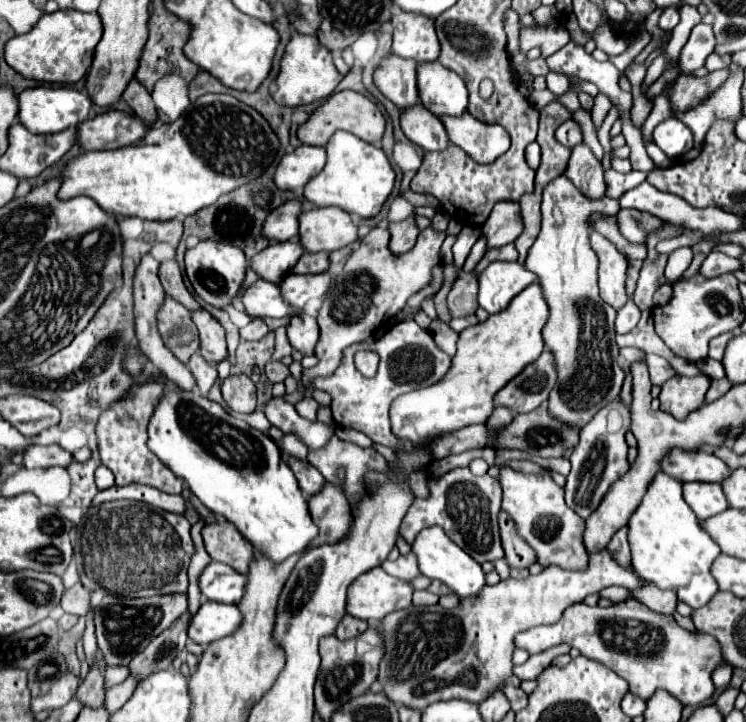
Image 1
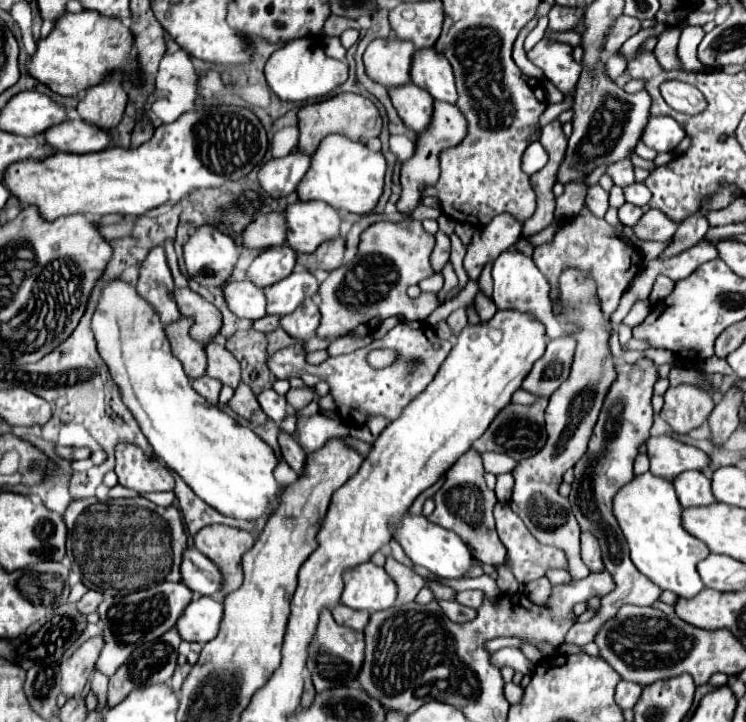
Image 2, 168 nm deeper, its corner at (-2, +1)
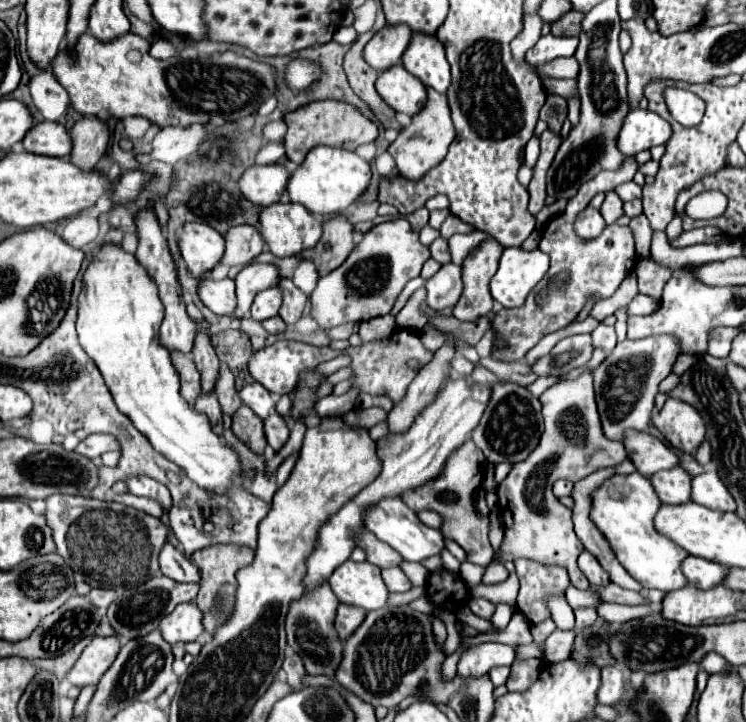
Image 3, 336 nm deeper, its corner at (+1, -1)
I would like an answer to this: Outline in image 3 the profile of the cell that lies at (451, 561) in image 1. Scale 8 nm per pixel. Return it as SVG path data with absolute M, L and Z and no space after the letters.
M387 497L387 501L379 501L379 505L371 505L371 509L367 509L367 517L363 517L363 525L367 525L367 529L375 533L379 541L391 545L405 561L423 561L431 555L439 555L441 549L445 549L441 531L423 525L417 513L411 511L401 501L401 497Z

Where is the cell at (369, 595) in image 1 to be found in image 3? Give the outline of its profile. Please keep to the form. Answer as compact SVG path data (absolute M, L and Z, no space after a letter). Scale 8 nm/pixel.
M347 561L329 577L329 585L337 599L345 605L363 607L367 611L381 609L387 603L387 587L381 579L381 569L363 561Z

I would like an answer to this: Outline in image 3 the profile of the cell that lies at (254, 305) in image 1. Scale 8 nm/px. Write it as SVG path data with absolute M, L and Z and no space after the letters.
M229 277L225 279L201 279L197 295L207 309L217 315L233 315L235 311L235 285Z

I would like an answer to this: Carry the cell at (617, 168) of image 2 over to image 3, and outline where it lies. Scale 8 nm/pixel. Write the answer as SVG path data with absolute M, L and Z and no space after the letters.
M627 159L623 161L623 169L617 171L601 171L587 183L583 183L575 197L567 201L567 207L561 215L551 219L543 231L539 249L551 257L551 267L547 271L547 277L535 285L531 291L531 297L527 297L527 305L523 309L499 309L493 319L493 331L495 339L503 341L507 349L493 349L493 357L499 361L519 361L527 355L531 347L535 347L547 333L563 329L563 325L571 323L575 315L583 309L587 297L591 293L601 293L603 297L611 297L621 281L629 275L637 261L635 253L635 237L629 226L613 224L606 226L603 233L595 241L581 241L573 233L573 221L579 215L581 207L587 207L591 197L599 191L615 189L617 185L631 181L637 173L637 161Z

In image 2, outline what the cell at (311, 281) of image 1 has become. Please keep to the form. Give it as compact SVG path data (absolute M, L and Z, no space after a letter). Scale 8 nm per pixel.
M294 271L290 277L264 289L268 299L268 315L286 315L296 311L304 299L318 293L318 279L310 271Z

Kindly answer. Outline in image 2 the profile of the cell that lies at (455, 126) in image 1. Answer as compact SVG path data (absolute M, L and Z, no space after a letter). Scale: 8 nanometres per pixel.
M434 103L434 115L432 115L432 123L428 127L428 131L424 131L420 137L418 137L418 143L416 143L416 151L412 155L410 161L406 161L402 165L402 195L396 203L396 209L406 217L410 219L410 213L420 205L420 197L422 197L422 189L426 185L434 185L438 181L438 153L442 149L448 149L448 147L454 147L458 145L462 139L466 137L466 119L462 117L462 111L456 107L456 105L450 105L450 103Z

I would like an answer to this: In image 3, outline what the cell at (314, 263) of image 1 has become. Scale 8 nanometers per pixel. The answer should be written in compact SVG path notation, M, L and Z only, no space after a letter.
M335 215L323 223L323 237L319 239L319 245L315 245L315 249L307 249L303 257L315 263L319 275L325 275L337 269L353 247L353 225L343 215Z

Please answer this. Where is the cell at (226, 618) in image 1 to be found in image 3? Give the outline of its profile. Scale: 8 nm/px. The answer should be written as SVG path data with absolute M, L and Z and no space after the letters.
M183 603L183 605L177 605L167 617L163 617L163 621L159 623L159 631L163 639L169 643L195 641L203 631L201 617L203 615L197 609L197 605Z

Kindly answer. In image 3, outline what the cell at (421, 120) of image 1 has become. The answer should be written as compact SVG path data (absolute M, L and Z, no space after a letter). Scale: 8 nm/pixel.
M395 65L395 69L387 69L387 73L381 73L375 87L379 89L383 101L391 105L391 109L407 115L419 113L427 101L425 85L417 77L407 73L403 65Z

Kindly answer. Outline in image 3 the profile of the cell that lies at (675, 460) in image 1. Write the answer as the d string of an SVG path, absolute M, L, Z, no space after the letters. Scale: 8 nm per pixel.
M631 431L627 437L623 437L623 445L627 449L629 461L637 467L637 471L645 477L651 477L653 473L661 469L671 469L679 465L677 455L659 439L655 439L649 433Z

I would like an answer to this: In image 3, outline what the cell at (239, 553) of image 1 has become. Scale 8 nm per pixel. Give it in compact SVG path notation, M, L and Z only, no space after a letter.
M213 545L207 549L195 551L191 559L201 571L201 589L197 595L197 605L203 613L203 627L207 633L215 633L215 629L223 625L227 617L231 617L231 609L235 605L235 589L237 589L235 573L253 561L253 549L241 547L241 545Z

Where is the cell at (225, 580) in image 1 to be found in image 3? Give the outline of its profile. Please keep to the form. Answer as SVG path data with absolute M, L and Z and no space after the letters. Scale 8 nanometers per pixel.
M165 543L159 551L159 569L163 575L175 579L175 581L193 581L199 583L199 571L181 551L177 551L171 543Z

